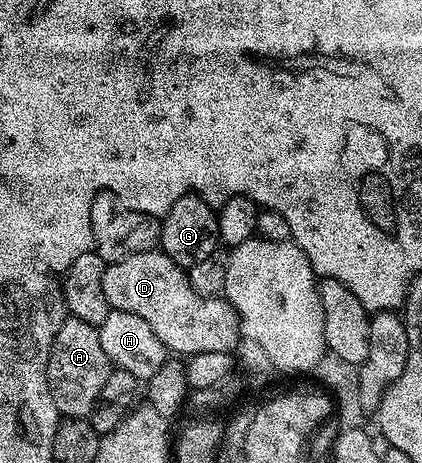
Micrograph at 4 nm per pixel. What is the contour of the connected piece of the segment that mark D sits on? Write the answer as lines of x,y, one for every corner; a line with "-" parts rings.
160,249
128,255
117,263
108,264
103,273
103,297
107,297
112,310
143,317
166,349
178,351
182,357
232,352
237,339
242,338
241,324
228,299
200,295
189,284
186,268
171,261

